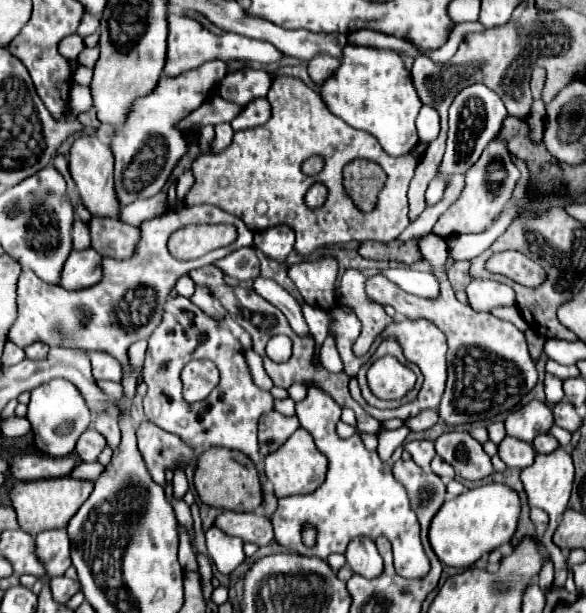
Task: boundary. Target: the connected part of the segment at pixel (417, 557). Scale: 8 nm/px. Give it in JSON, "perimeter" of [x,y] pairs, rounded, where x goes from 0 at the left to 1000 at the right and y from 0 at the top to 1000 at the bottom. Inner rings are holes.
{"perimeter":[[[526,630],[526,646],[515,656],[505,656],[512,695],[536,711],[539,728],[549,734],[549,741],[556,741],[563,757],[556,786],[539,803],[474,812],[474,829],[461,845],[471,884],[502,897],[505,904],[543,907],[556,914],[570,900],[587,904],[594,884],[608,874],[628,874],[635,881],[659,874],[671,894],[672,927],[679,940],[693,946],[727,940],[727,933],[734,933],[734,914],[717,884],[717,855],[700,832],[693,799],[672,783],[666,757],[652,754],[642,737],[621,731],[614,711],[584,718],[573,708],[580,672],[580,662],[560,643],[536,630]],[[519,855],[539,861],[536,891],[515,887]]]}

